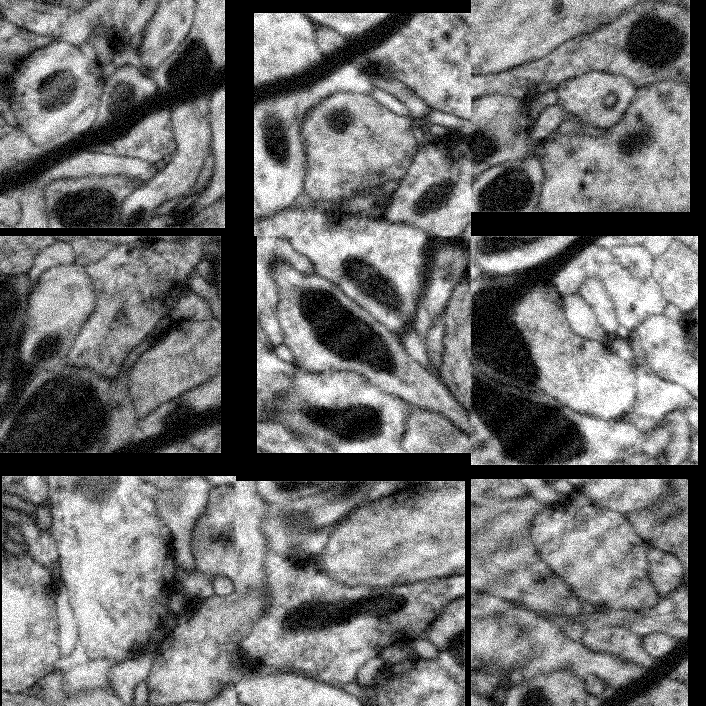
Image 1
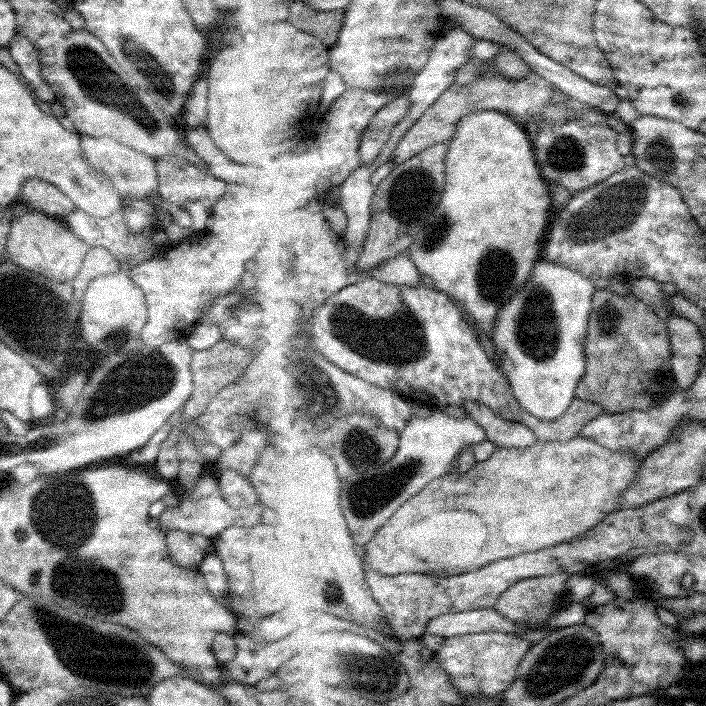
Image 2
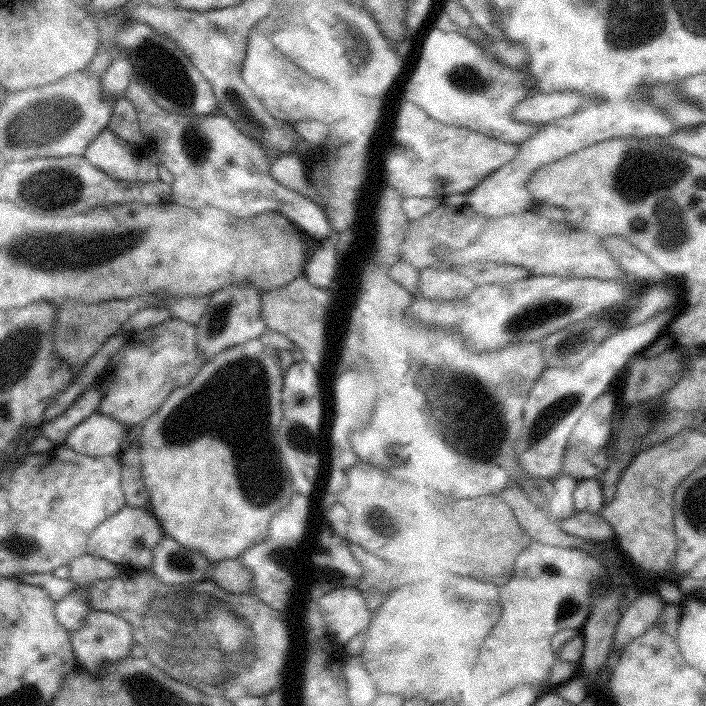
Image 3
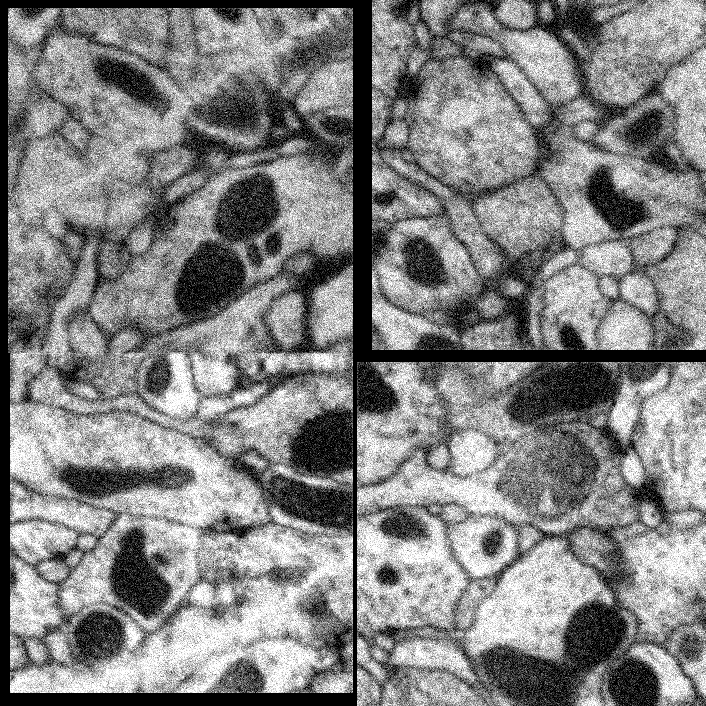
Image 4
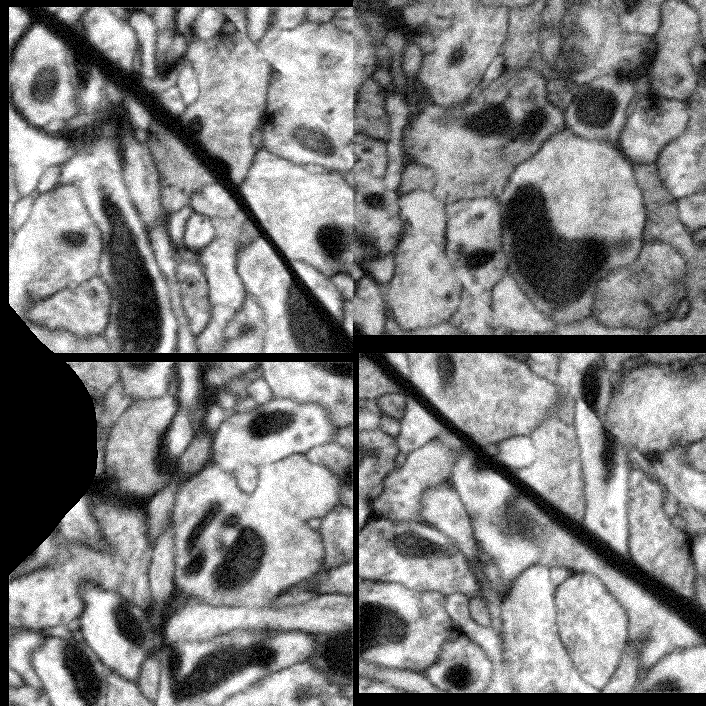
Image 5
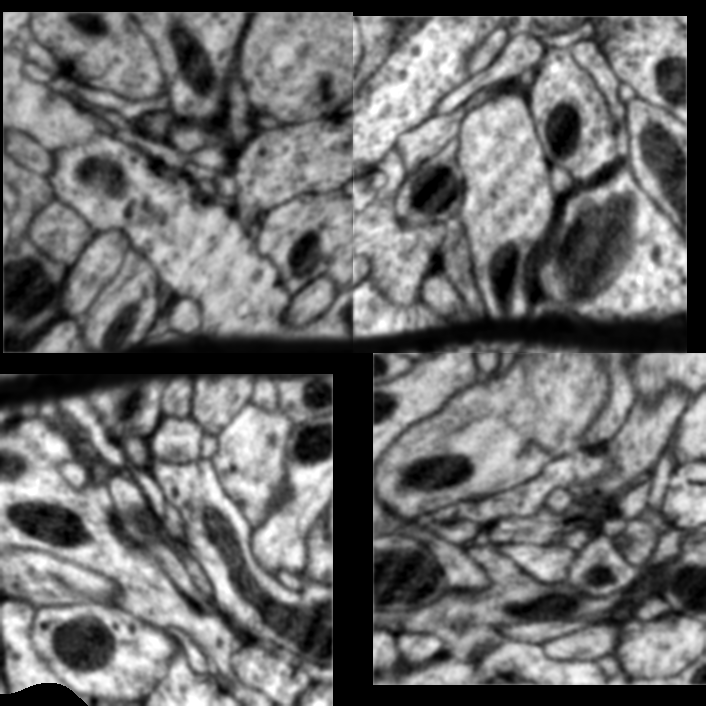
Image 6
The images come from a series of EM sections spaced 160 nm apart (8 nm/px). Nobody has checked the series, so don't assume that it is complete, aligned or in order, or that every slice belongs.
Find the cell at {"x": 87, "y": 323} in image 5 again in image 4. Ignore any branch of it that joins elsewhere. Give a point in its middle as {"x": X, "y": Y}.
{"x": 685, "y": 278}

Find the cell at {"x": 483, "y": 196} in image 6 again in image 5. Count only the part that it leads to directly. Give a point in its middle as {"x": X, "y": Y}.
{"x": 573, "y": 216}

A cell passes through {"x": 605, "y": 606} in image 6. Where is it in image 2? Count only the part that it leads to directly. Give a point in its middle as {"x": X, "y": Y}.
{"x": 432, "y": 705}

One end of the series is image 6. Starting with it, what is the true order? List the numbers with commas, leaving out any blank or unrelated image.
6, 2, 1, 4, 3, 5

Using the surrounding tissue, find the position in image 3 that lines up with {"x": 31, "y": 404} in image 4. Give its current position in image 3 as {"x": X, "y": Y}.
{"x": 92, "y": 294}

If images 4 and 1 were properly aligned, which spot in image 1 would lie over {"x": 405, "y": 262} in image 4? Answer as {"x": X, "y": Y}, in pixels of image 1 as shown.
{"x": 78, "y": 86}

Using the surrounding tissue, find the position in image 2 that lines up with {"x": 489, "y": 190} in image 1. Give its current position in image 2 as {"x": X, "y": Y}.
{"x": 531, "y": 671}

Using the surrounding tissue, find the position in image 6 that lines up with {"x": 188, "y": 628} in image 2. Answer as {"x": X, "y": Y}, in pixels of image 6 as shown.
{"x": 156, "y": 568}

